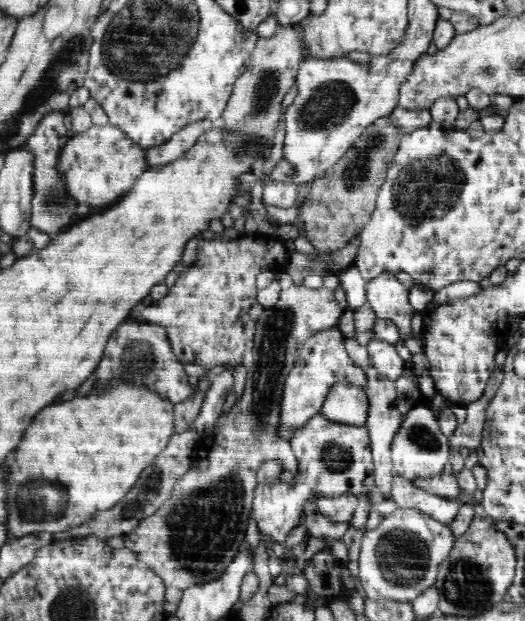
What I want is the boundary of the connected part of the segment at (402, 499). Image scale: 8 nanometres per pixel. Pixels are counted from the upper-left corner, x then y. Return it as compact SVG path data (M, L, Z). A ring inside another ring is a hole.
M397 472L392 478L392 491L389 496L399 508L418 510L445 524L450 524L454 519L459 510L458 502L429 494L424 488L405 479Z

